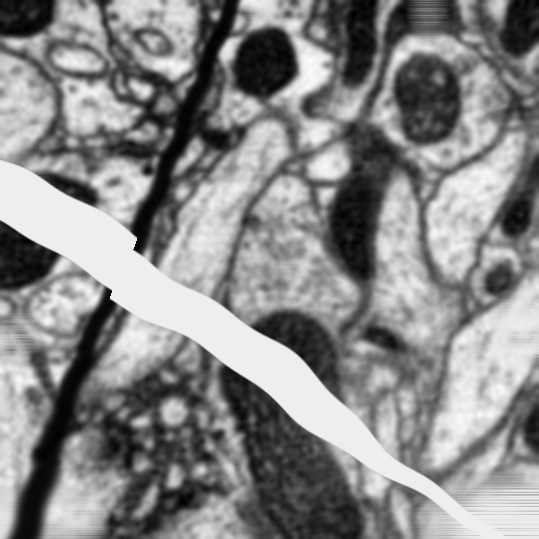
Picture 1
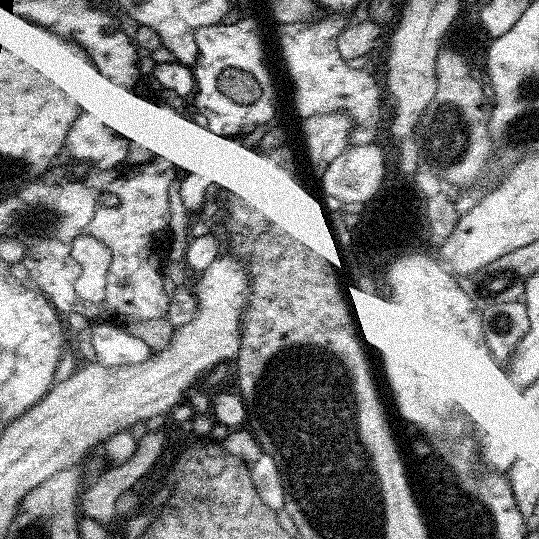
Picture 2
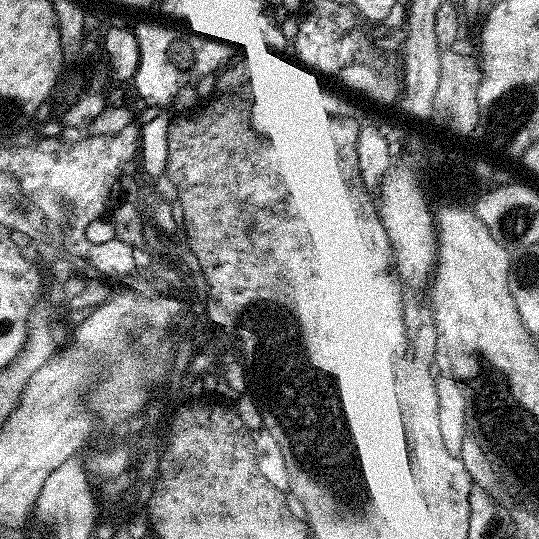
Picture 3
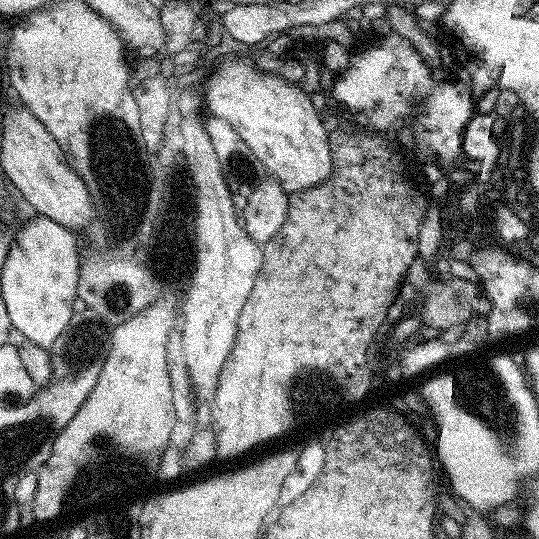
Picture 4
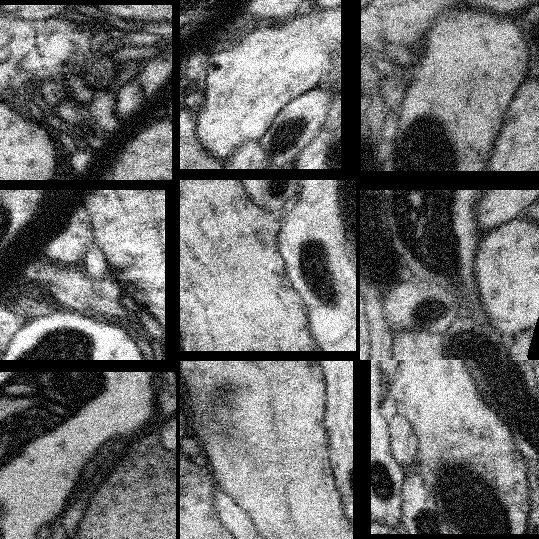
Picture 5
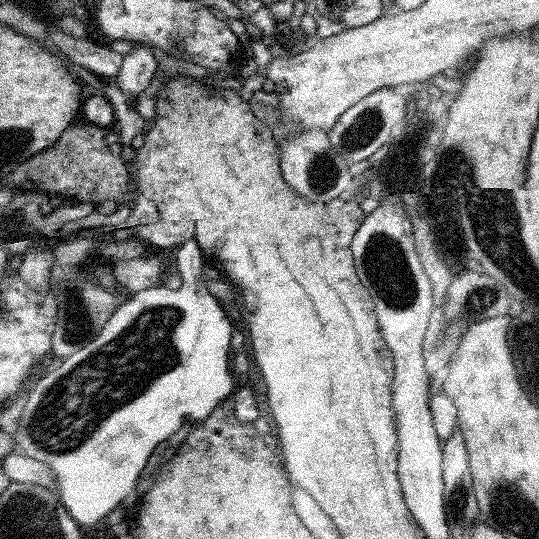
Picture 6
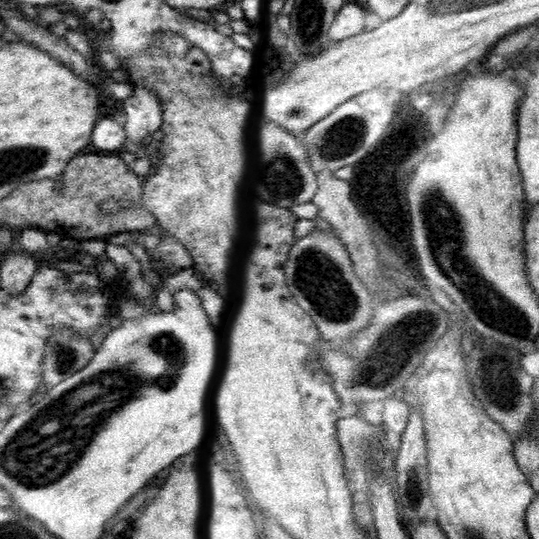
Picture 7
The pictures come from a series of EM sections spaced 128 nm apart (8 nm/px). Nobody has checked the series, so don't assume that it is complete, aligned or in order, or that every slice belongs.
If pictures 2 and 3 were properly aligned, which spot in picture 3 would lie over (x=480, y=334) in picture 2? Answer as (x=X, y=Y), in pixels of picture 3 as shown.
(x=502, y=280)

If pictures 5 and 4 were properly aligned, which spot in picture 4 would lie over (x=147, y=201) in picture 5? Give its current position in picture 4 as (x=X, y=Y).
(x=372, y=202)

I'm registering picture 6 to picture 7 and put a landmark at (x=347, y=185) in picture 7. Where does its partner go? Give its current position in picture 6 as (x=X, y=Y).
(x=374, y=169)

